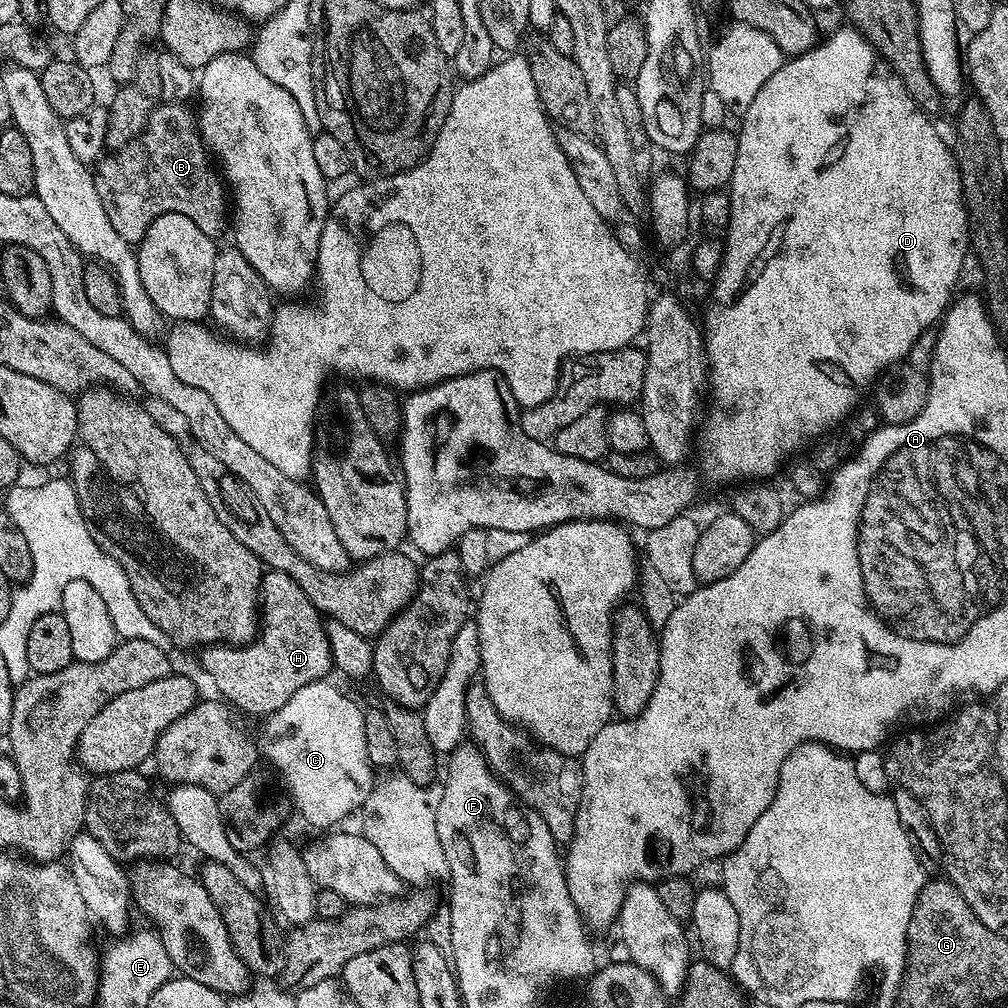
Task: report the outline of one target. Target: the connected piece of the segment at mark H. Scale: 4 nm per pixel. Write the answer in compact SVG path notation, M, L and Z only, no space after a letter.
M271 571L262 581L262 627L258 635L235 646L225 642L213 644L201 651L204 653L200 656L200 664L204 667L205 674L216 683L217 690L221 692L217 693L233 708L241 713L249 712L252 716L271 717L280 707L290 703L294 694L302 687L315 680L325 679L329 675L328 671L333 671L331 644L326 633L320 636L320 633L325 631L325 621L316 624L320 616L312 616L312 611L316 608L314 605L308 608L310 604L310 600L293 578L286 573Z

